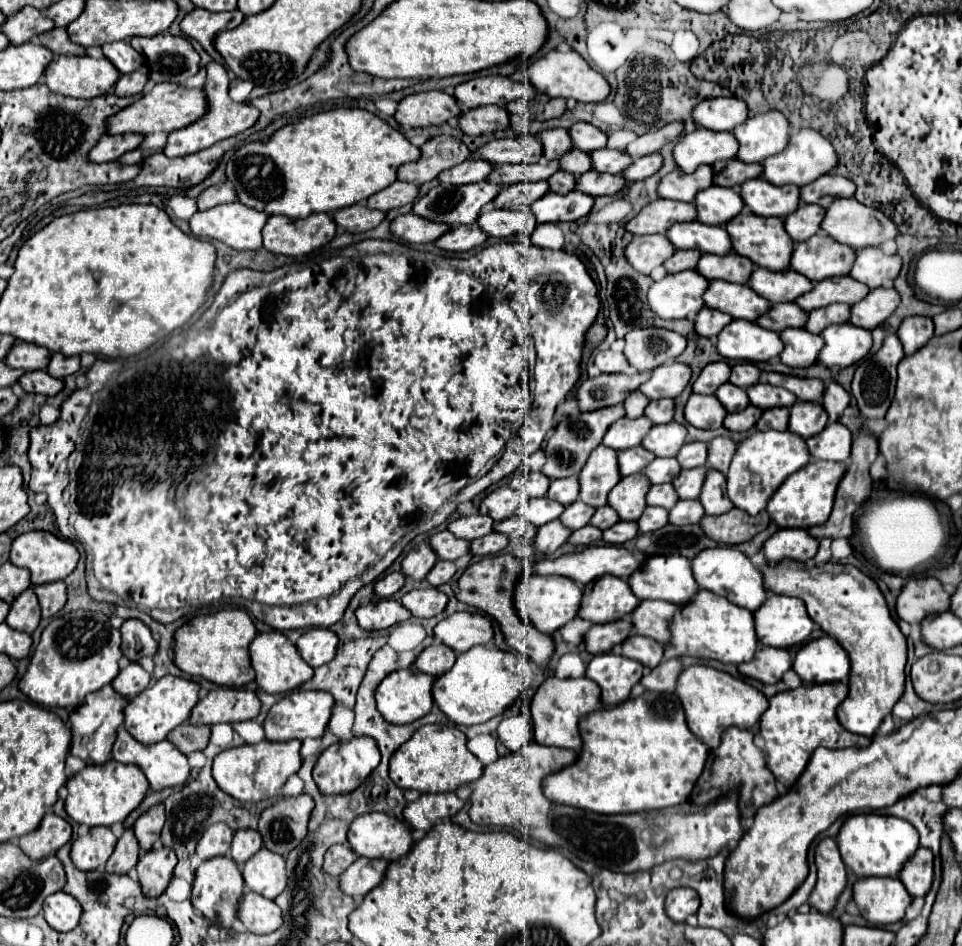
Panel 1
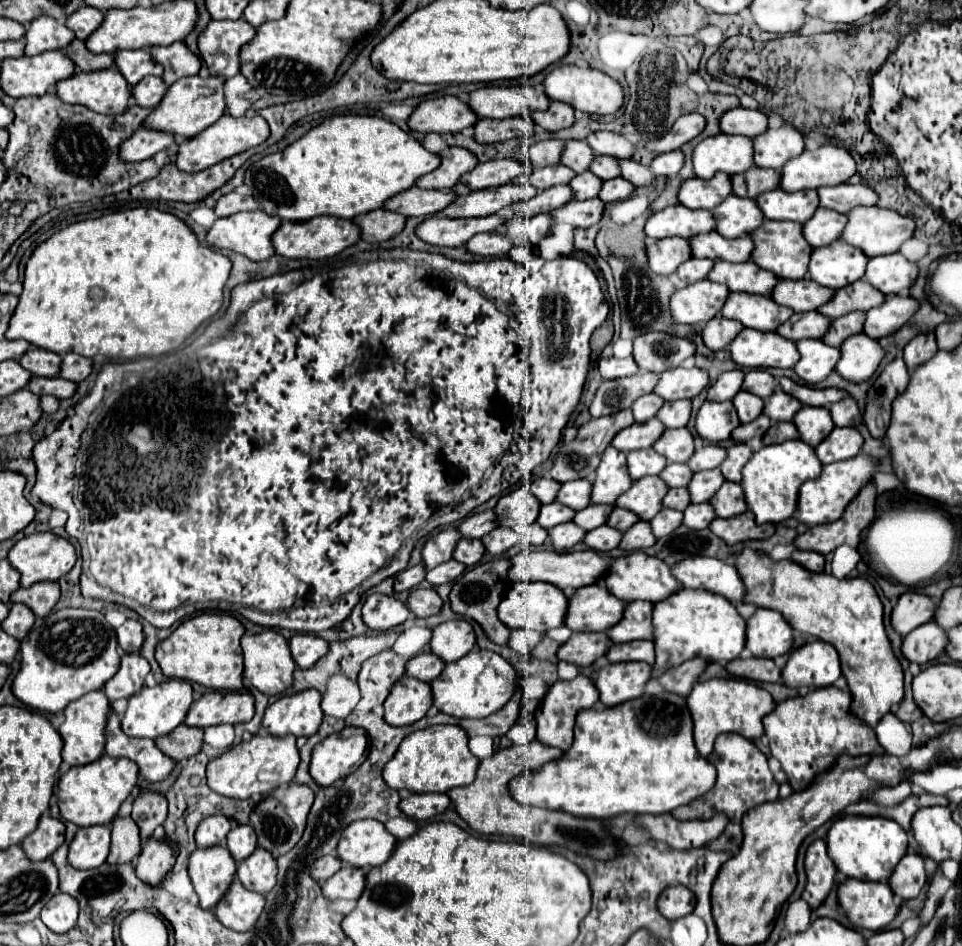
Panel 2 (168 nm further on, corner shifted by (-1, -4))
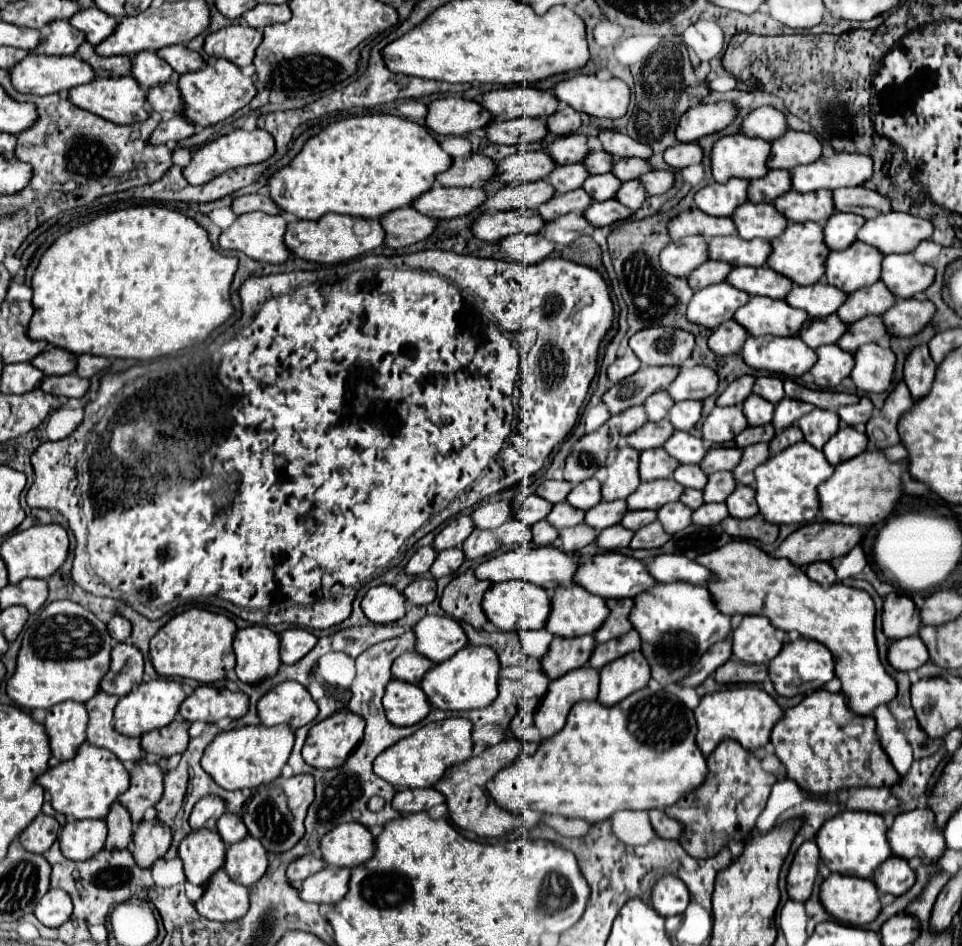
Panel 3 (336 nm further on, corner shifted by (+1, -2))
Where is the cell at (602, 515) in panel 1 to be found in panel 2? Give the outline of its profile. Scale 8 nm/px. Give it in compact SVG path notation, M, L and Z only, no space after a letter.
M613 508L613 512L609 514L607 518L607 526L611 528L617 528L619 532L625 532L629 526L633 526L633 522L637 522L635 514L629 512L629 510L623 510L623 508Z

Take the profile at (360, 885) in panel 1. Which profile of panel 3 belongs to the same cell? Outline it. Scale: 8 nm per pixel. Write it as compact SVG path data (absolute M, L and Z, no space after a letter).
M323 866L319 872L315 872L303 882L299 896L305 902L335 904L347 894L349 876L351 876L351 870L347 868Z

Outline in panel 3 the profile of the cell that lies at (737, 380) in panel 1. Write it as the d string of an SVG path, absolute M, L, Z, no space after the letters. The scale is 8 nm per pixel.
M759 376L757 382L755 382L755 388L753 388L755 394L759 394L761 398L777 404L779 400L785 398L785 392L783 392L783 380L777 378L777 376Z

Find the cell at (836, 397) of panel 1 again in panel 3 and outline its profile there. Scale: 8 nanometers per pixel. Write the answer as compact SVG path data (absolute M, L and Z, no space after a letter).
M863 396L859 404L847 406L847 408L839 408L837 414L839 414L839 418L841 418L843 424L847 424L847 426L859 426L861 428L863 424L869 422L869 418L873 414L873 402L867 396Z

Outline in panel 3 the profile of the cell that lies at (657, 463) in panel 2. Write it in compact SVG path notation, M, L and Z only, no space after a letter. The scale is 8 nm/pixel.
M665 448L645 450L645 452L641 452L639 474L641 474L641 480L645 480L645 482L661 480L661 478L669 478L677 466L679 466L679 460L669 456L665 452Z

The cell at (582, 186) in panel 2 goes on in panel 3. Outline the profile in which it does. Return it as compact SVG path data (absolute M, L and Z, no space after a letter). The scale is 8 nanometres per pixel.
M611 172L609 174L599 174L599 176L589 176L583 184L583 190L589 192L589 196L597 202L603 202L603 200L611 200L615 198L617 190L621 188L621 180L617 176L613 176Z

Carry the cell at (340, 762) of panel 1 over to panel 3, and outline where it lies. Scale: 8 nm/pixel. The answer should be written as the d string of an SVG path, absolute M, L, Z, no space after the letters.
M347 708L337 710L311 726L303 746L305 762L319 770L337 768L357 748L363 738L363 728L361 716L349 712Z

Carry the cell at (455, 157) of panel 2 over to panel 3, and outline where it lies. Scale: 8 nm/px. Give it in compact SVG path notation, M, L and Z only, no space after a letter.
M467 154L455 158L453 166L437 176L441 186L483 186L497 174L497 162L483 154Z

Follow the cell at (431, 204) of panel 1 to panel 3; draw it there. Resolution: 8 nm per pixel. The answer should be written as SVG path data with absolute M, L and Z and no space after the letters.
M547 180L541 182L529 182L529 184L511 184L501 188L495 196L487 198L487 204L483 204L481 210L497 208L497 210L513 210L513 208L529 208L537 210L541 204L551 200L555 196L555 188L547 184Z

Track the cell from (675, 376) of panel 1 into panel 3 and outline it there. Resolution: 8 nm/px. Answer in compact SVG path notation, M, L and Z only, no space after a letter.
M707 366L681 368L681 374L667 390L673 400L705 400L719 388L717 372Z

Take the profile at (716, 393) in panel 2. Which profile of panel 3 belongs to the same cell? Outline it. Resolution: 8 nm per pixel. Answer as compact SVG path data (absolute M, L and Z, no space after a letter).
M741 376L739 380L731 382L727 390L717 398L717 406L741 406L753 394L755 376Z

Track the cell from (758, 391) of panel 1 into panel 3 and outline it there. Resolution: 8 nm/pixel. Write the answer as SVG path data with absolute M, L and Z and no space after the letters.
M785 398L775 406L775 416L773 416L773 426L777 432L781 432L783 428L789 428L791 424L795 424L801 416L809 414L815 406L807 404L807 402L799 402L799 400L791 400Z

